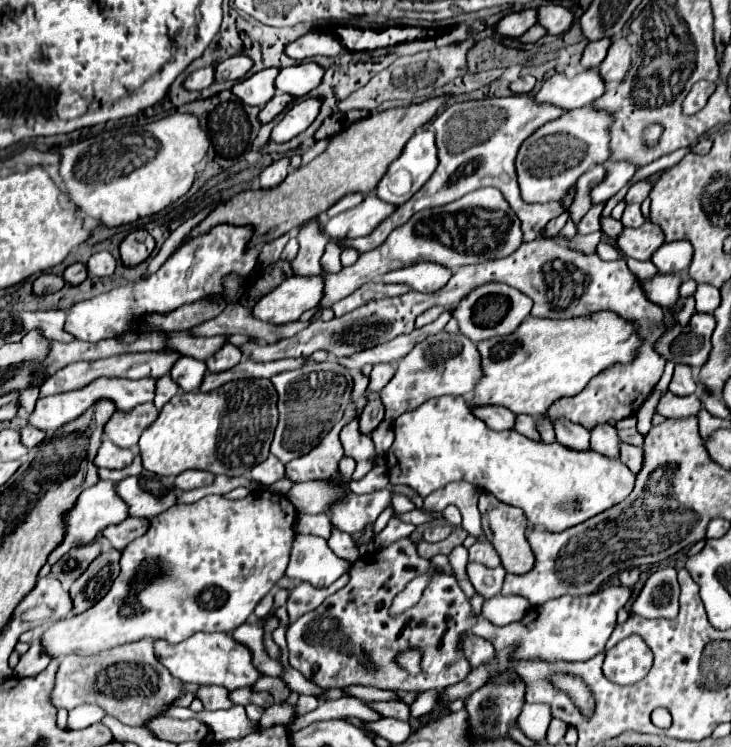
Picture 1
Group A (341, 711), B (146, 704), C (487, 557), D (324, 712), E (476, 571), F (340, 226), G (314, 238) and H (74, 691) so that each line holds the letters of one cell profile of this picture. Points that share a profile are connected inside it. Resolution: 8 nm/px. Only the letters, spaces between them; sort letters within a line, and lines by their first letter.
A D
B H
C
E
F
G

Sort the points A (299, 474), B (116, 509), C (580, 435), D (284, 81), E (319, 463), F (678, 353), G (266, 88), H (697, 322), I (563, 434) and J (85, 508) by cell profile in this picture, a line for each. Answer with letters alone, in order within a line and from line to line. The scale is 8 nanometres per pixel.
A E
B J
C I
D
F H
G

